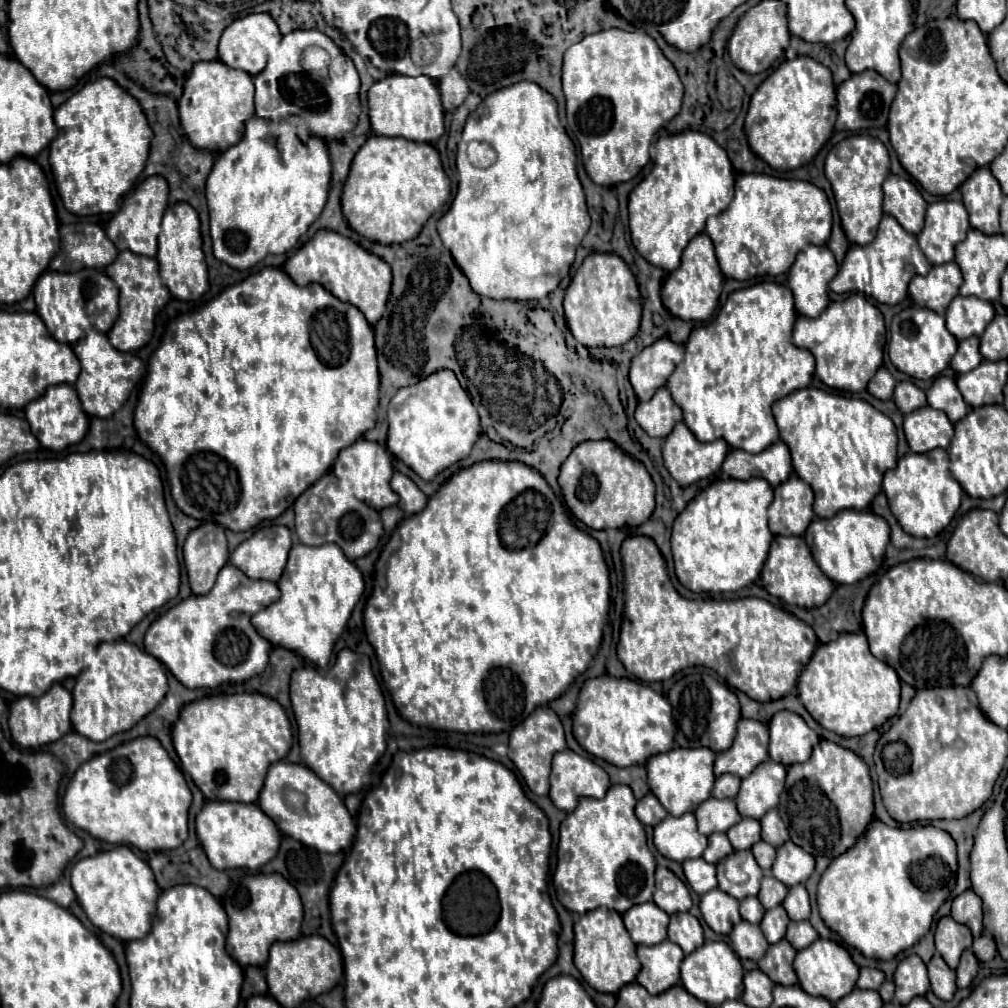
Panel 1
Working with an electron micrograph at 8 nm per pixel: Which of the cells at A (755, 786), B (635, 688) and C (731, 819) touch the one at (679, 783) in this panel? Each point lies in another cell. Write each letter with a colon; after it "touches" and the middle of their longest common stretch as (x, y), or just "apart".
A: apart
B: touches (659, 754)
C: touches (702, 802)

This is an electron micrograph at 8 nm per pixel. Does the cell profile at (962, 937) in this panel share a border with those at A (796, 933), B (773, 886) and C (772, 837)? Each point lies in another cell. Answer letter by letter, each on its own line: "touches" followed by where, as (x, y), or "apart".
A: apart
B: apart
C: apart

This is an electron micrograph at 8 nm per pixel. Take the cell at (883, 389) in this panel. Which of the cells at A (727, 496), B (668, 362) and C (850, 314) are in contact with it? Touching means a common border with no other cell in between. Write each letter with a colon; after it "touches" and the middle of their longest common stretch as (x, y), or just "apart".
A: apart
B: apart
C: touches (872, 377)

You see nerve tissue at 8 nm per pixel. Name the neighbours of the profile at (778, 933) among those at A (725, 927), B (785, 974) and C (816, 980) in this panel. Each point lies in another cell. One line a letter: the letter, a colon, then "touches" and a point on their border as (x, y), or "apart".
A: apart
B: touches (778, 941)
C: apart

